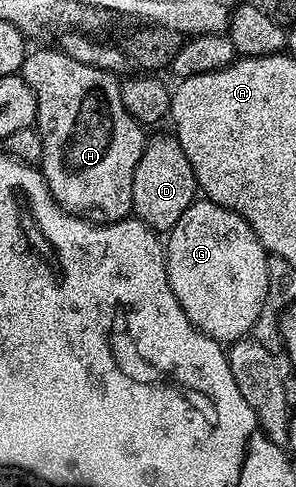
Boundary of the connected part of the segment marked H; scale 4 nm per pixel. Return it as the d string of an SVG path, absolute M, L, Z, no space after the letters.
M58 47L28 52L21 75L39 104L35 125L43 140L43 154L38 168L59 208L96 223L122 221L132 216L133 175L137 163L141 163L145 129L125 111L125 103L121 103L120 78L109 71L89 67L89 63L77 63L77 59L69 59Z

